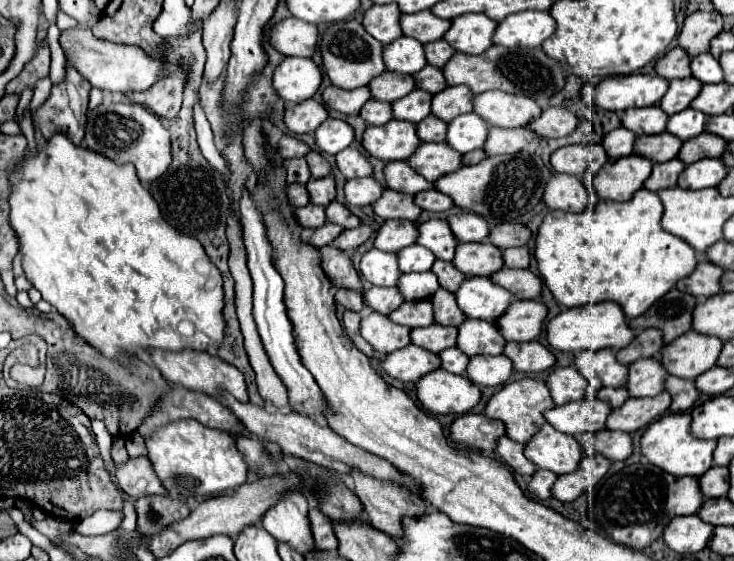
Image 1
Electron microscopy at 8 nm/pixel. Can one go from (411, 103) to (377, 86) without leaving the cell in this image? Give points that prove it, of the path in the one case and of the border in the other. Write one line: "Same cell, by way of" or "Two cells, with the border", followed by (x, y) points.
Two cells, with the border (391, 103), (394, 100), (398, 100), (398, 98), (403, 98), (406, 94), (410, 94), (416, 88)

